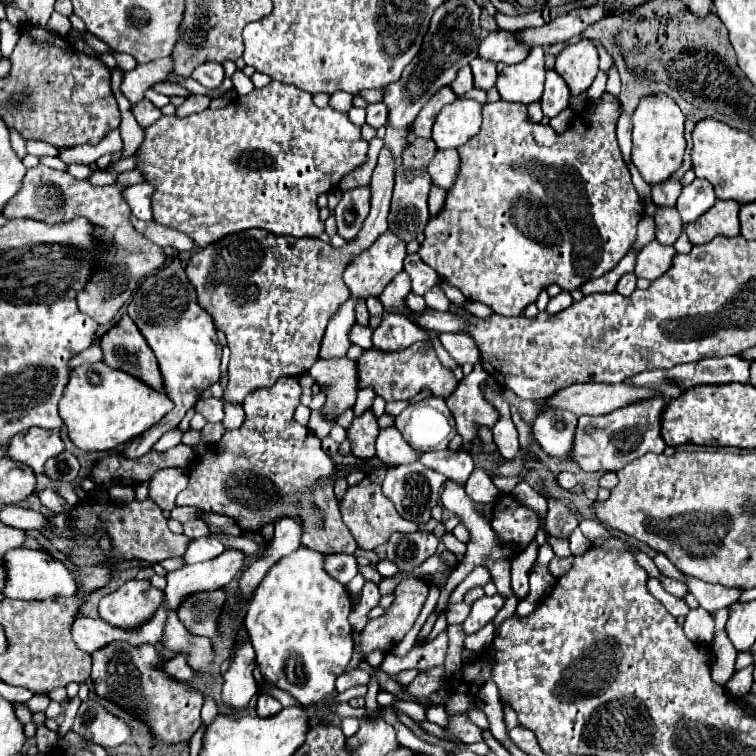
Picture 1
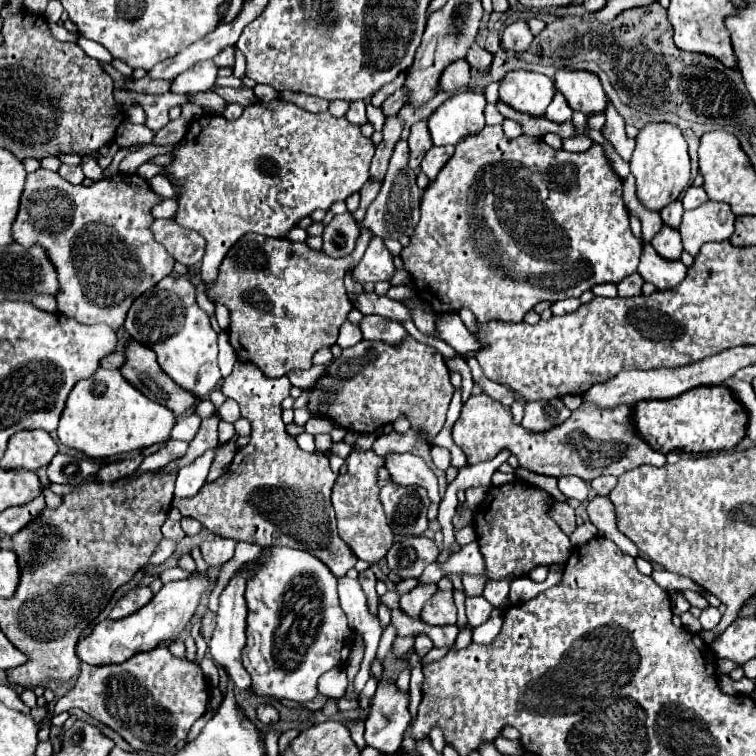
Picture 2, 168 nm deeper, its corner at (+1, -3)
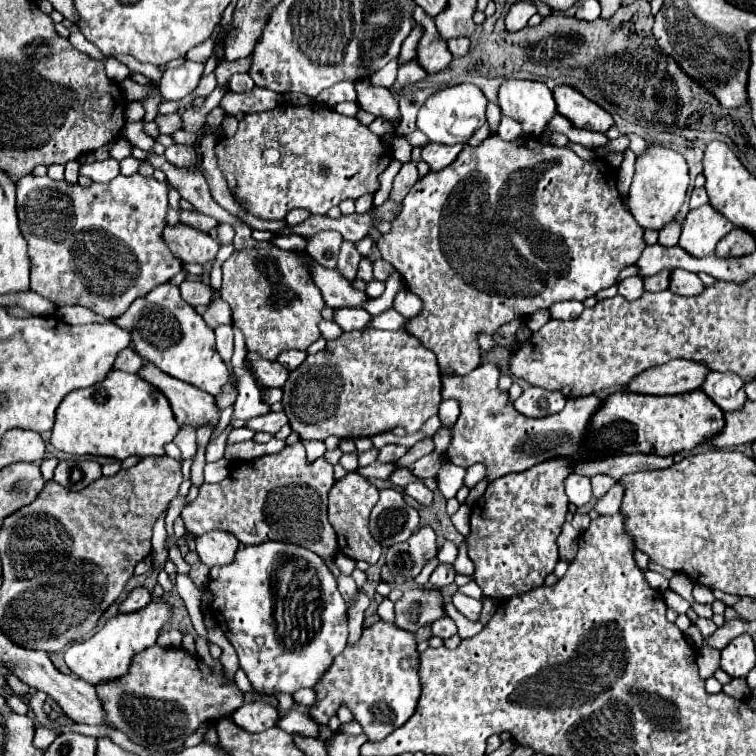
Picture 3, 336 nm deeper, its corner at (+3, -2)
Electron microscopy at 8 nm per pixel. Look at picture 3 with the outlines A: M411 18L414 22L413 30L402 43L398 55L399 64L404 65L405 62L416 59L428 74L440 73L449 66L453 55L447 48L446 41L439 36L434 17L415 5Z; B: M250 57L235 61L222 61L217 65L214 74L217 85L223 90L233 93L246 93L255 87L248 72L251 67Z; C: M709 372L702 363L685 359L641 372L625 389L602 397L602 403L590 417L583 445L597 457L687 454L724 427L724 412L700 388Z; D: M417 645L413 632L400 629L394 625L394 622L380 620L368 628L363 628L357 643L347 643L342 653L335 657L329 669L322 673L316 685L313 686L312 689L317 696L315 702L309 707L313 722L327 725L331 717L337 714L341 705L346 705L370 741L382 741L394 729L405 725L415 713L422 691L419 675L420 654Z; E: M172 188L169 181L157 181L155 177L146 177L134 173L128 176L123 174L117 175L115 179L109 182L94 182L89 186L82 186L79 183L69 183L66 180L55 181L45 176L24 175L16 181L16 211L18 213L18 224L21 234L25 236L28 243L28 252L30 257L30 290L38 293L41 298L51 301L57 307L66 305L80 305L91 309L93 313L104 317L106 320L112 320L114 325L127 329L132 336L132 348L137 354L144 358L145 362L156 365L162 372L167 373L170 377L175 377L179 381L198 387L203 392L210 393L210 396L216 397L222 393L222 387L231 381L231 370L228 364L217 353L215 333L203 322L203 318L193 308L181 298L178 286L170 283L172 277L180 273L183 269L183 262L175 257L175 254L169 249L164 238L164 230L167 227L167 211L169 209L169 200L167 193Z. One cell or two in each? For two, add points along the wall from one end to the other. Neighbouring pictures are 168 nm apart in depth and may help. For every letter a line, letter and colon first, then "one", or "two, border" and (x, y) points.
A: two, border (414, 25), (416, 24), (422, 30), (422, 34), (416, 44), (416, 58)
B: two, border (247, 72), (238, 71), (233, 74), (229, 78), (227, 90)
C: two, border (699, 388), (679, 394), (665, 395), (643, 394), (625, 389)
D: one
E: two, border (168, 282), (159, 284), (145, 296), (137, 298), (123, 314), (112, 320)

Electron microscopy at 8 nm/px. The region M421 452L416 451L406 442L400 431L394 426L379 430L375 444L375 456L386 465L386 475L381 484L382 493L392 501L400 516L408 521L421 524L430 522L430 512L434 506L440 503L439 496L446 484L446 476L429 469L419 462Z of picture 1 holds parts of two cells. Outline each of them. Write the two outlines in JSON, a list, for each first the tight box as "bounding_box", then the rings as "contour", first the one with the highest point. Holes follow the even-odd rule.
[{"bounding_box":[375,426,421,468],"contour":[[[394,426],[379,430],[375,444],[375,456],[386,468],[410,465],[420,460],[421,452],[406,442],[400,431]]]},{"bounding_box":[381,462,446,527],"contour":[[[417,462],[410,465],[387,468],[381,488],[384,496],[389,501],[392,501],[400,516],[408,519],[408,521],[417,523],[420,527],[421,524],[428,524],[430,522],[430,509],[440,503],[439,496],[444,484],[446,484],[446,480],[446,476],[442,475],[442,473],[438,473]]]}]

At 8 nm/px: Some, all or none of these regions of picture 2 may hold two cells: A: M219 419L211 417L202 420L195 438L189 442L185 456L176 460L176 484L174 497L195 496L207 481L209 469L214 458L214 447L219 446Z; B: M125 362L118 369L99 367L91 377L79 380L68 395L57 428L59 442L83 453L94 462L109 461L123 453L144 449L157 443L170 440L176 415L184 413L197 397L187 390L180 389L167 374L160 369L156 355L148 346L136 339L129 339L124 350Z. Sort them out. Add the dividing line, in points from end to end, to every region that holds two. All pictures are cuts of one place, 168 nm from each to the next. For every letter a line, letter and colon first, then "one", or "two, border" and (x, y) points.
A: two, border (213, 449), (207, 449), (188, 464), (182, 465), (178, 469)
B: two, border (118, 369), (142, 393), (153, 401), (164, 405), (175, 415)

